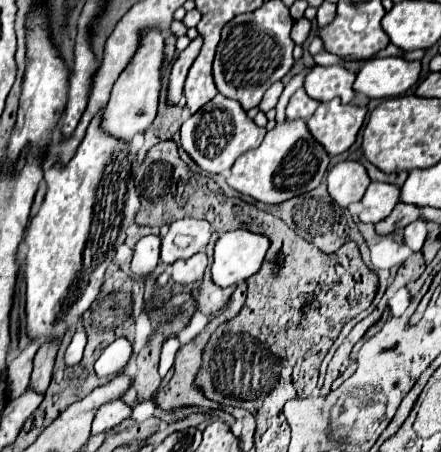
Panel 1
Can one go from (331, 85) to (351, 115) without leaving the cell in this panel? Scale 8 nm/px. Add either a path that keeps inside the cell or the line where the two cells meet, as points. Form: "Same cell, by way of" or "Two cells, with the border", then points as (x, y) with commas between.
Two cells, with the border (320, 103), (331, 101), (333, 98), (336, 97), (339, 97), (340, 101), (344, 105), (352, 103)

